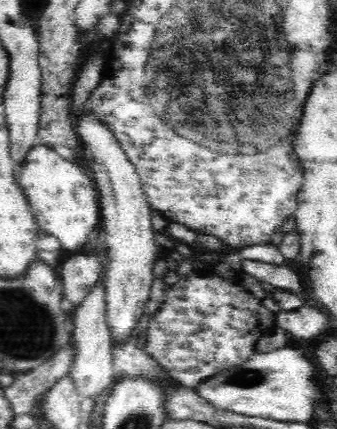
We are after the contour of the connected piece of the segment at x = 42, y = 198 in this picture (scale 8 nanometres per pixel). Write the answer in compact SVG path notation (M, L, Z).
M33 146L24 157L23 164L17 167L16 182L26 195L34 211L35 221L39 228L48 235L56 236L66 250L82 251L83 246L88 242L88 235L97 228L101 216L99 215L97 188L94 188L92 178L84 174L84 170L58 156L50 146Z

